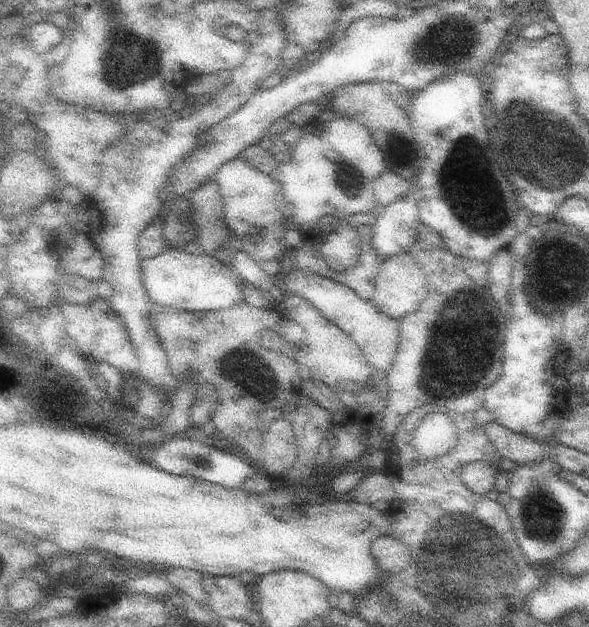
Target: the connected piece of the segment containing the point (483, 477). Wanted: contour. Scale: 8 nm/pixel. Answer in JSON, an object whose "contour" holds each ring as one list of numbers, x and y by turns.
{"contour":[[507,458,499,459,497,465,491,461,477,461,468,463,463,469,461,479,473,493,485,495,495,487,495,480,501,472,511,472,517,469,518,463]]}

